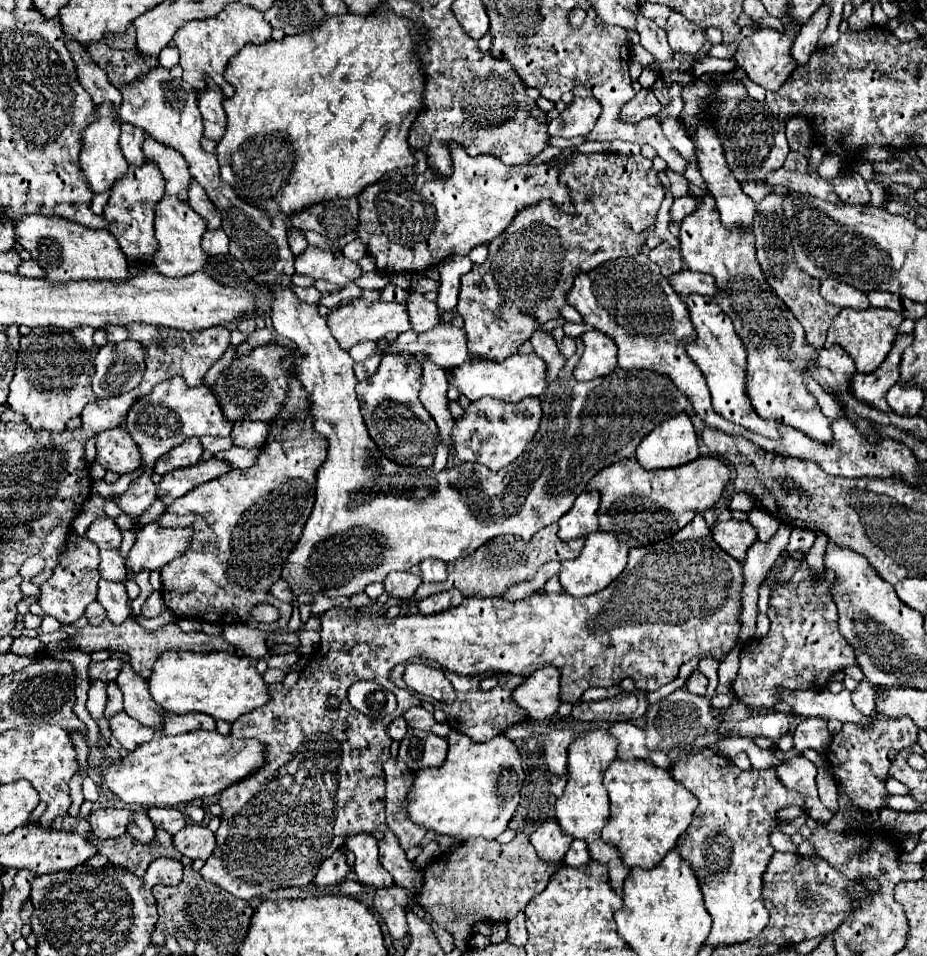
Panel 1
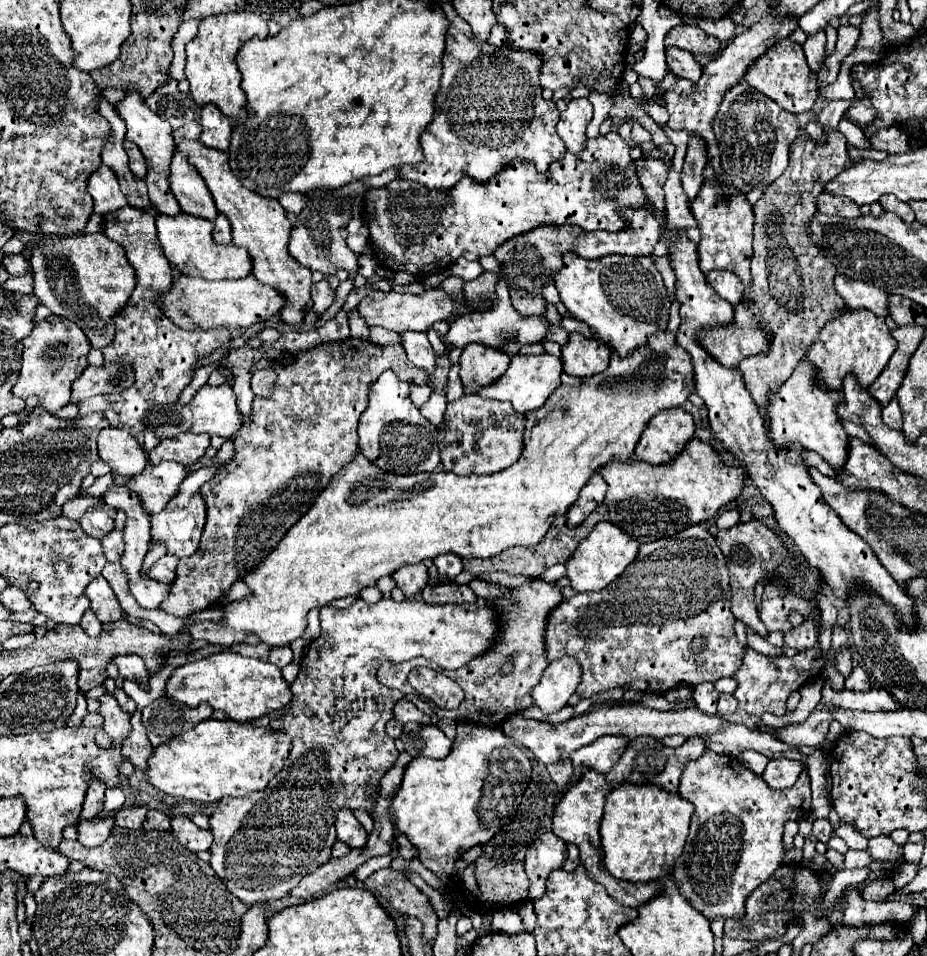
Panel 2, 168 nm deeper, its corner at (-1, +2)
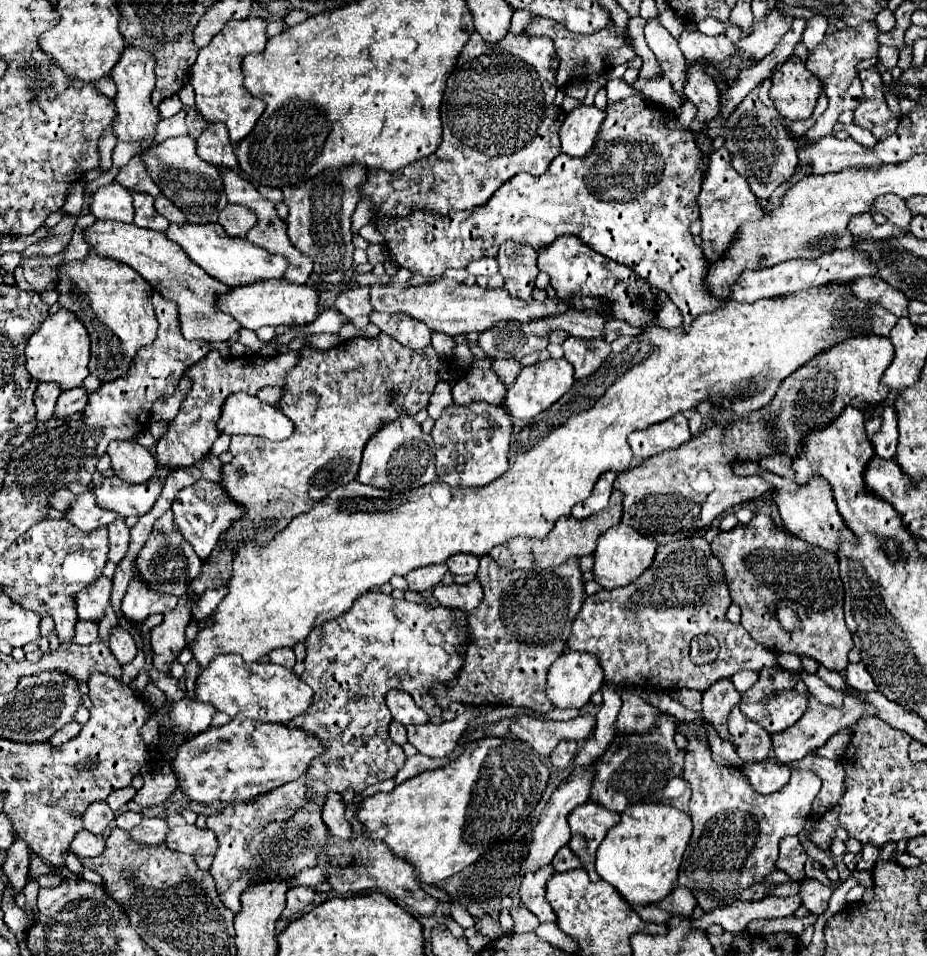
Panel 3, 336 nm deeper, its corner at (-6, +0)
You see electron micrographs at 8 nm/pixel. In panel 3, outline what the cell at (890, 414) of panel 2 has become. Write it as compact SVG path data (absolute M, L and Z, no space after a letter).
M886 404L882 406L882 428L880 432L872 438L874 450L880 458L894 458L896 454L896 442L898 442L898 412L894 410L894 406Z

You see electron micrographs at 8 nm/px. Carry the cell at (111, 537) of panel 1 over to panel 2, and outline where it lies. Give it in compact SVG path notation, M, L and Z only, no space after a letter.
M97 504L87 508L87 512L81 516L79 524L83 528L85 534L93 536L93 538L103 538L107 532L113 530L113 520L115 520L117 510L107 506L107 504Z

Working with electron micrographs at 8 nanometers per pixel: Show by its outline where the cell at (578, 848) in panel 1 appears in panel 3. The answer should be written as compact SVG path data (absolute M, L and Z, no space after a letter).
M564 846L564 848L560 848L560 850L558 850L558 854L554 856L552 864L554 864L554 868L556 868L558 872L576 870L576 868L580 868L580 866L582 866L582 862L578 862L578 856L576 856L568 846Z

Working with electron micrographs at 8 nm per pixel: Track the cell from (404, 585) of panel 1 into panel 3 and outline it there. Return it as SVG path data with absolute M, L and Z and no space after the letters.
M442 564L442 566L424 566L422 570L414 570L414 572L406 574L408 588L412 592L426 594L428 590L432 590L442 580L442 576L446 574L446 570L448 570L446 564Z

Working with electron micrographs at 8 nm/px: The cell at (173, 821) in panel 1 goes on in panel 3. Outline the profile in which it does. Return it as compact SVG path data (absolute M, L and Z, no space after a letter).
M144 818L132 832L130 836L142 844L158 844L166 838L168 834L168 824L164 818Z

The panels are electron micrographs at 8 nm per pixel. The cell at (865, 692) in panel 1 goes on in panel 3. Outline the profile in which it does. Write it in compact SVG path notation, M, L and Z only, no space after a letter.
M850 664L846 668L846 682L854 688L854 690L860 690L860 692L874 692L876 686L874 686L874 680L870 678L866 666L860 664Z

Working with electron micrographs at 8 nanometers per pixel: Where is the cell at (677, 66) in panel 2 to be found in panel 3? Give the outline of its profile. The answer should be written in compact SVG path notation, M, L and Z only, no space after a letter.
M692 64L688 70L688 84L686 84L686 98L692 100L698 108L698 116L692 124L692 132L702 130L702 126L714 118L718 114L720 102L718 102L718 86L714 82L714 78L710 78L710 74L706 72L706 68L702 64Z

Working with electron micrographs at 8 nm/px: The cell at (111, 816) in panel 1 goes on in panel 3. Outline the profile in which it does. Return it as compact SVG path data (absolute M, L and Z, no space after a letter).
M80 830L70 844L70 850L78 858L100 856L104 852L104 836L96 836L96 834L90 834L88 830Z

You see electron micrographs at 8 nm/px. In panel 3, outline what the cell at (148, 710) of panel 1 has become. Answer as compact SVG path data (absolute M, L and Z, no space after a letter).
M112 628L112 634L110 634L110 650L112 650L112 654L116 656L116 660L122 666L130 664L136 658L136 654L138 654L138 648L136 648L132 636L124 628Z

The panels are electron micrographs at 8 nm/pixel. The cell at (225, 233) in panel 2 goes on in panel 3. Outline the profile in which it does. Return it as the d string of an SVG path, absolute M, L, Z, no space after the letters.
M228 204L222 210L218 224L228 236L244 236L250 230L250 224L254 224L254 214L250 214L250 210L246 210L244 206Z

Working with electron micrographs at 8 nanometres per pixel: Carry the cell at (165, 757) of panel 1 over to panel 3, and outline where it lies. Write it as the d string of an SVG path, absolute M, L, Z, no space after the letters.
M236 716L224 726L210 726L202 734L188 738L172 758L172 772L184 796L188 796L194 802L204 802L204 804L242 802L242 800L252 800L258 794L264 794L268 790L274 790L290 780L296 780L308 768L312 758L316 758L322 752L324 752L324 746L314 736L302 730L288 728L284 724L270 724L270 722L262 724L262 722Z

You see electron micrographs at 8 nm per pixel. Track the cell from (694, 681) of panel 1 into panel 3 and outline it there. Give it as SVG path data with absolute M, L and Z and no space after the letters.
M730 680L716 682L706 692L702 692L702 716L716 728L716 732L720 734L722 740L730 738L726 718L728 718L732 706L738 702L740 702L740 694L734 690Z

